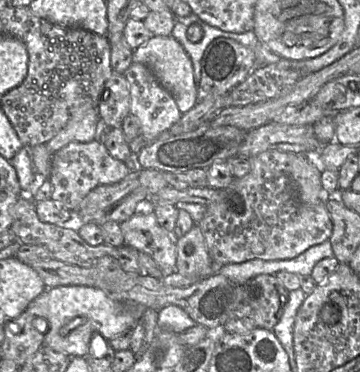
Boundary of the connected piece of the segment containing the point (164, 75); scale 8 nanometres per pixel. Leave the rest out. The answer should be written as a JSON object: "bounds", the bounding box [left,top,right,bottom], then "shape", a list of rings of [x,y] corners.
{"bounds":[132,36,197,114],"shape":[[[153,36],[145,44],[133,51],[132,62],[146,65],[168,90],[182,114],[191,110],[197,103],[197,85],[194,80],[192,61],[184,47],[172,36]]]}

